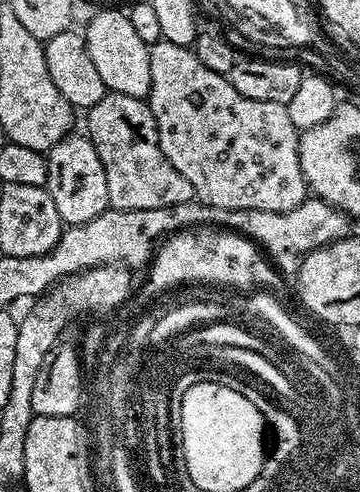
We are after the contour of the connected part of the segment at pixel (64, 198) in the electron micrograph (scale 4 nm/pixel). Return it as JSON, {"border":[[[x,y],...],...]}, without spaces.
{"border":[[[69,134],[57,142],[45,154],[47,157],[47,193],[57,206],[64,225],[87,223],[97,218],[109,208],[109,182],[105,178],[105,166],[93,146],[90,136],[86,134]]]}

